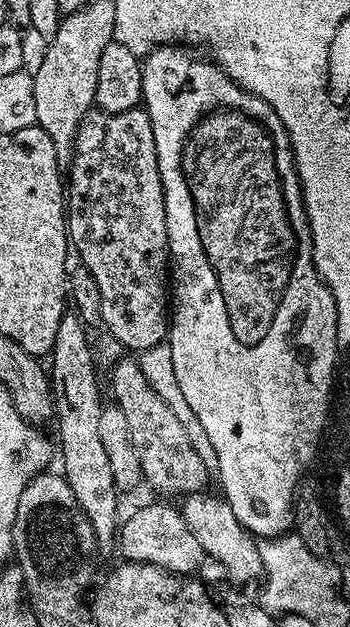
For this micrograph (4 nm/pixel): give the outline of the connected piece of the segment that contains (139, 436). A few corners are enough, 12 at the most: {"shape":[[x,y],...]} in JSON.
{"shape":[[138,359],[111,372],[146,487],[204,491],[209,469]]}

